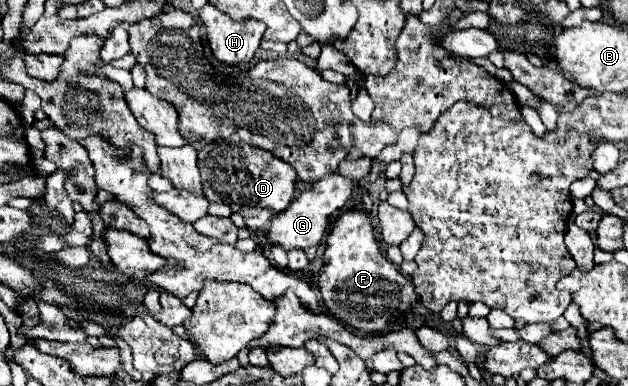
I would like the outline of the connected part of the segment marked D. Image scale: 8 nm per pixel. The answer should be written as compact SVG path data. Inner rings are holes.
M211 142L199 150L199 170L203 194L209 202L229 204L233 212L241 214L249 230L267 230L271 218L283 212L293 202L295 170L275 154L253 148L245 142Z

